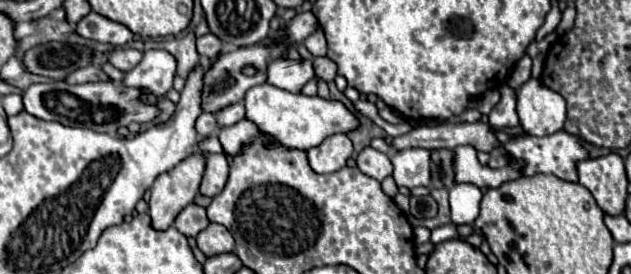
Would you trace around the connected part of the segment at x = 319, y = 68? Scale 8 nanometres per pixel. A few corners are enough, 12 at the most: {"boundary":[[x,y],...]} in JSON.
{"boundary":[[328,56],[314,58],[316,76],[334,80],[336,64]]}

